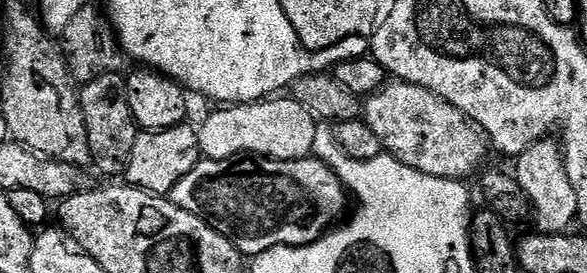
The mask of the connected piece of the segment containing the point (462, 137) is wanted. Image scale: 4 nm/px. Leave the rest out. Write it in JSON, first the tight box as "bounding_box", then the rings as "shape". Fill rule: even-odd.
{"bounding_box":[362,80,490,180],"shape":[[[396,80],[373,94],[363,103],[362,118],[374,128],[387,153],[430,176],[468,180],[485,165],[484,157],[490,154],[490,143],[476,123],[454,108],[454,104],[409,82]]]}

